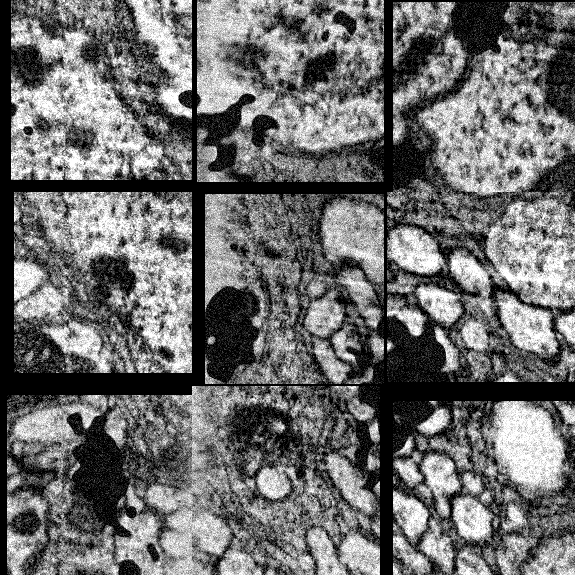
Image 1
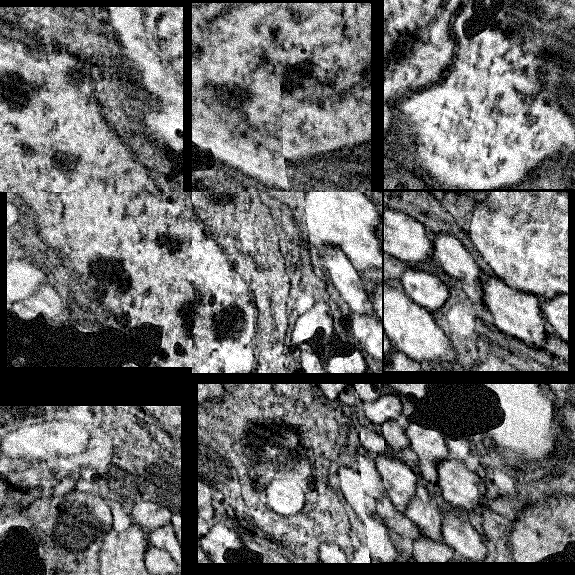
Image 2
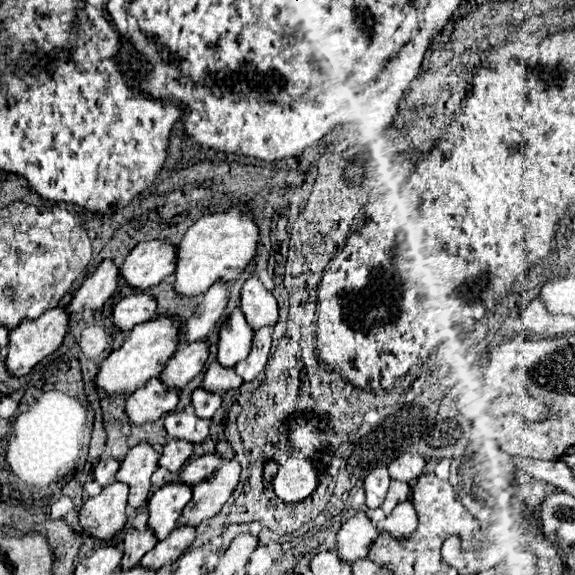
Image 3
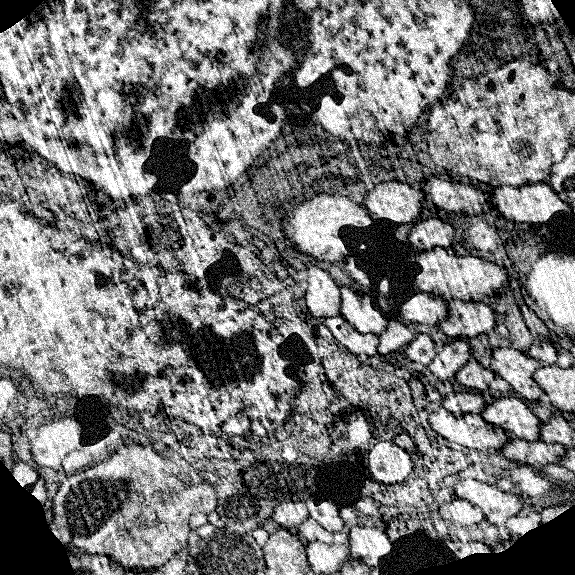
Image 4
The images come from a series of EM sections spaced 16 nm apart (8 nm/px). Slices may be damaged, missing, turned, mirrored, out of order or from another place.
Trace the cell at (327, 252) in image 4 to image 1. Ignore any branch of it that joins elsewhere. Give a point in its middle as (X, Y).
(355, 233)

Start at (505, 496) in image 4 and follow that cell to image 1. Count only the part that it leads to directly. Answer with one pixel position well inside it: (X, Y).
(330, 572)

